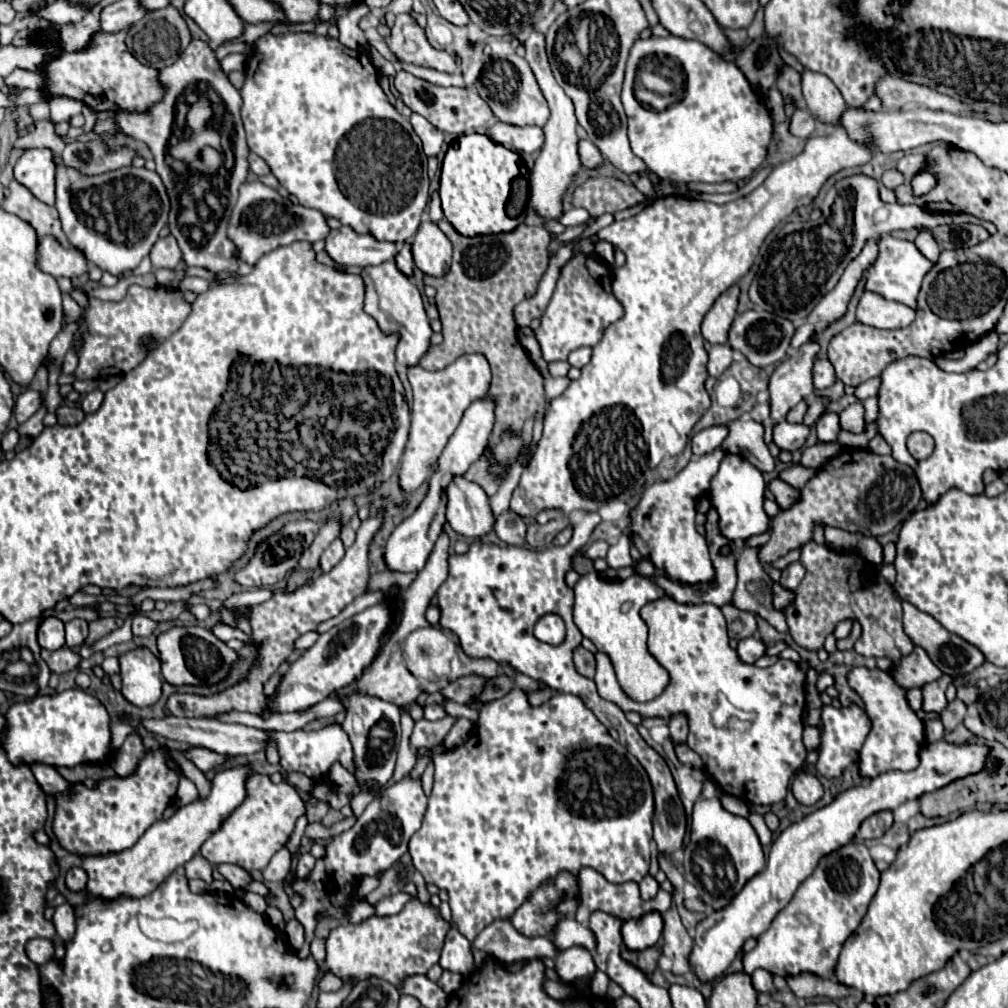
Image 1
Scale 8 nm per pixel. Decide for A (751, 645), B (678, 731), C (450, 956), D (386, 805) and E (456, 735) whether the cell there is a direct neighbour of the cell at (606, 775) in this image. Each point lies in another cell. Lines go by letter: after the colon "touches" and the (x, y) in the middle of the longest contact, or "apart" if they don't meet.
A: apart
B: apart
C: touches (462, 933)
D: touches (421, 823)
E: touches (461, 742)

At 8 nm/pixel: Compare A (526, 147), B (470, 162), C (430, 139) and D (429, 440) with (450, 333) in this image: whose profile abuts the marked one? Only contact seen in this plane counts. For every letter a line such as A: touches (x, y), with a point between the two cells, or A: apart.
A: apart
B: touches (478, 235)
C: apart
D: touches (459, 357)

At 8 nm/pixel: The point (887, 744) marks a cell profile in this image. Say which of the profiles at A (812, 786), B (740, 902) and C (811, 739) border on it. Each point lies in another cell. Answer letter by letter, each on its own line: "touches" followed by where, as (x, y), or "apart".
A: apart
B: touches (900, 769)
C: apart

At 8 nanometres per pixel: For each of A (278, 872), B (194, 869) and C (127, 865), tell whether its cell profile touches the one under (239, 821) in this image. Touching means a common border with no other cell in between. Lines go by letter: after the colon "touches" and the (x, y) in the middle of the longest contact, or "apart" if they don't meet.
A: touches (271, 858)
B: touches (204, 857)
C: touches (228, 815)

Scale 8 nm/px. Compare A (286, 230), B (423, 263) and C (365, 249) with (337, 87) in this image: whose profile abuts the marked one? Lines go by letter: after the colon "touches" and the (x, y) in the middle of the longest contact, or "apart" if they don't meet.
A: touches (314, 208)
B: touches (418, 227)
C: touches (369, 233)

